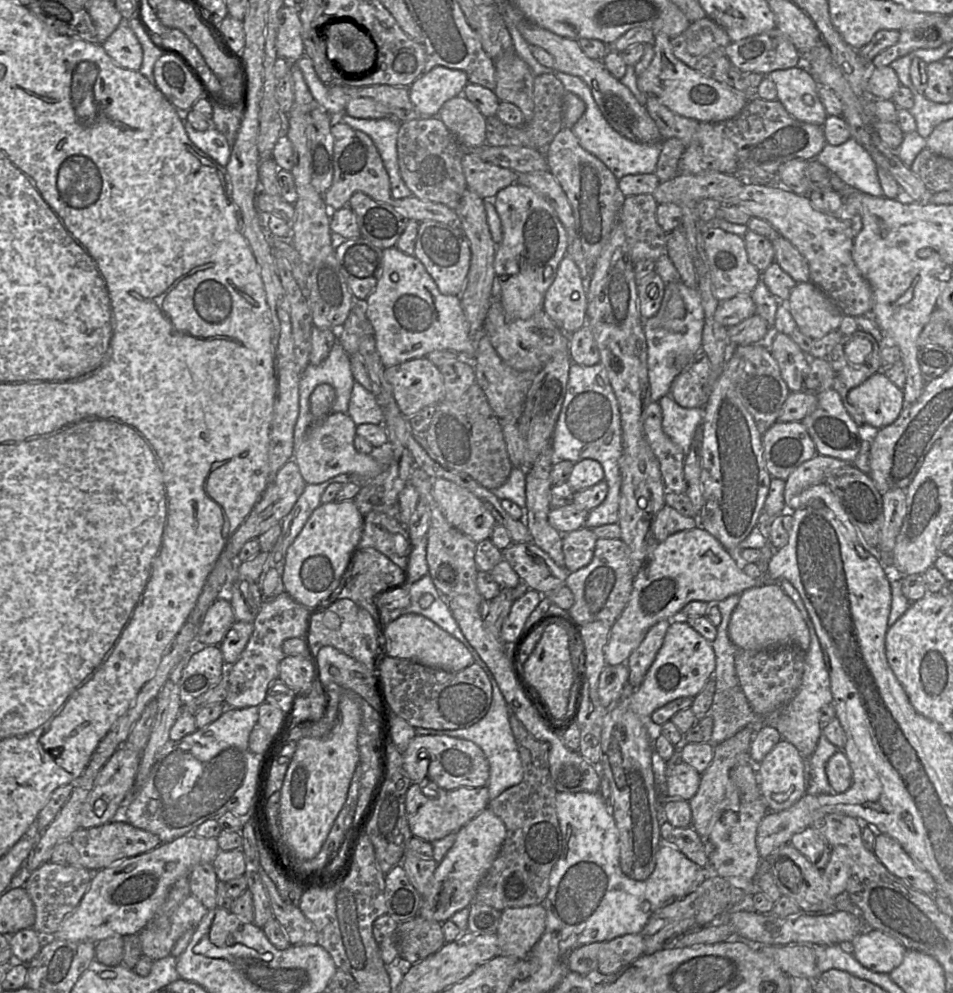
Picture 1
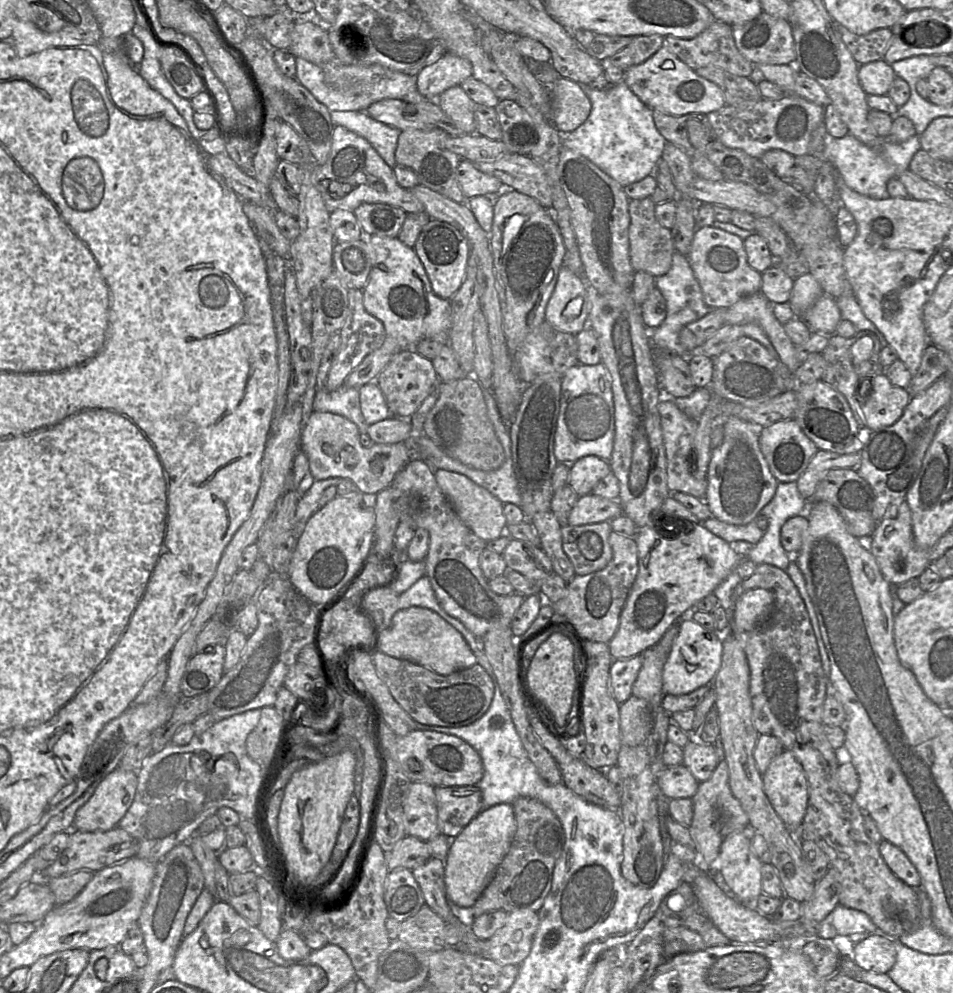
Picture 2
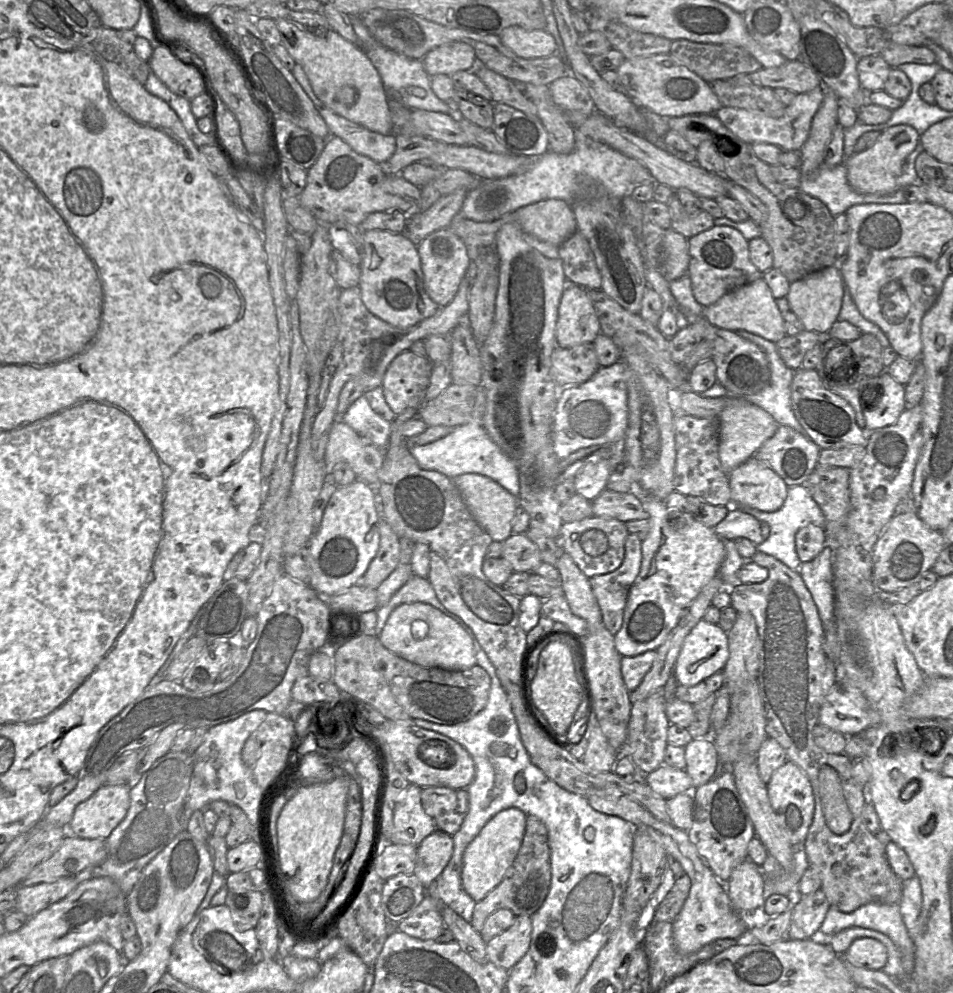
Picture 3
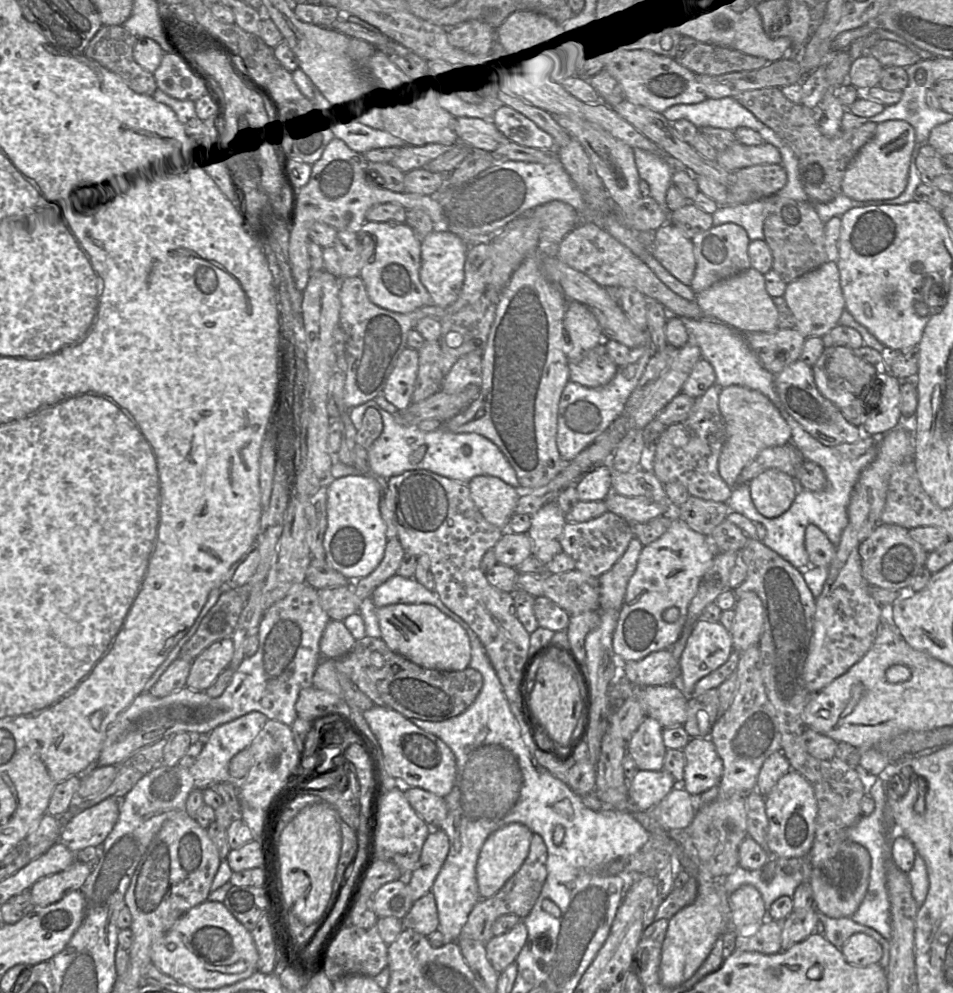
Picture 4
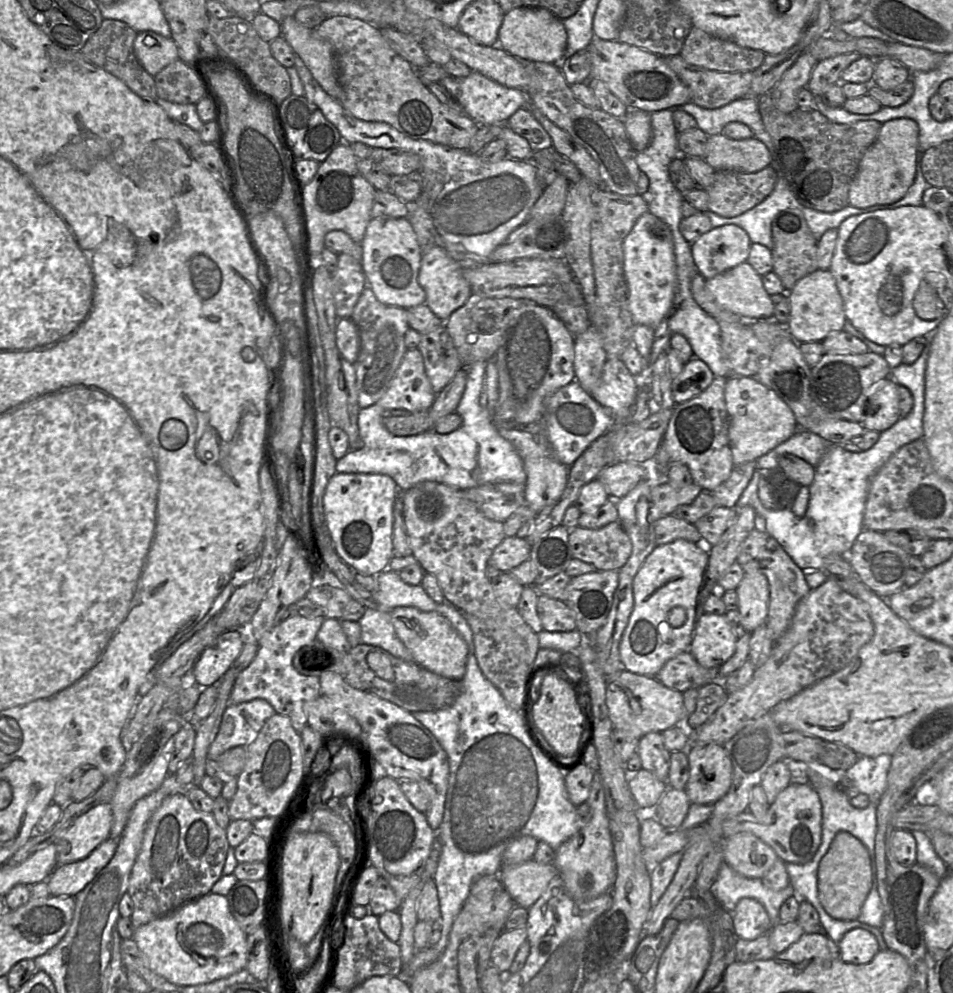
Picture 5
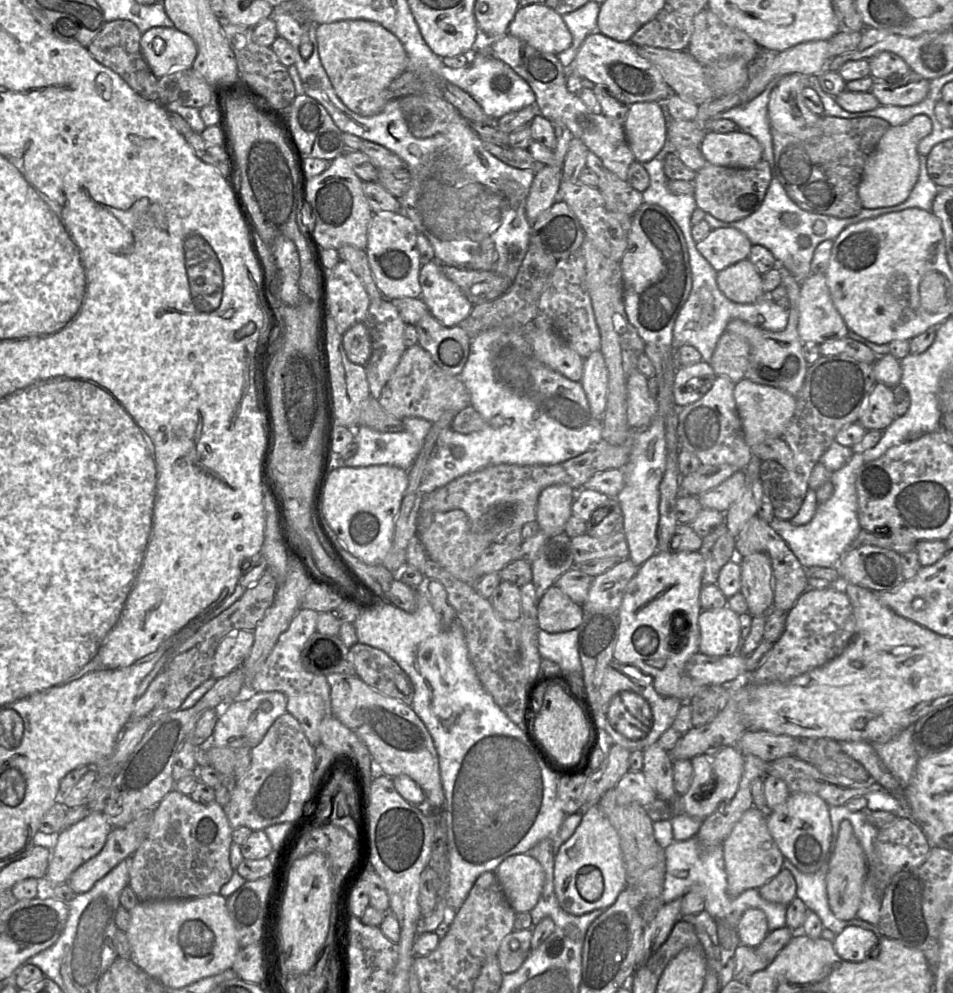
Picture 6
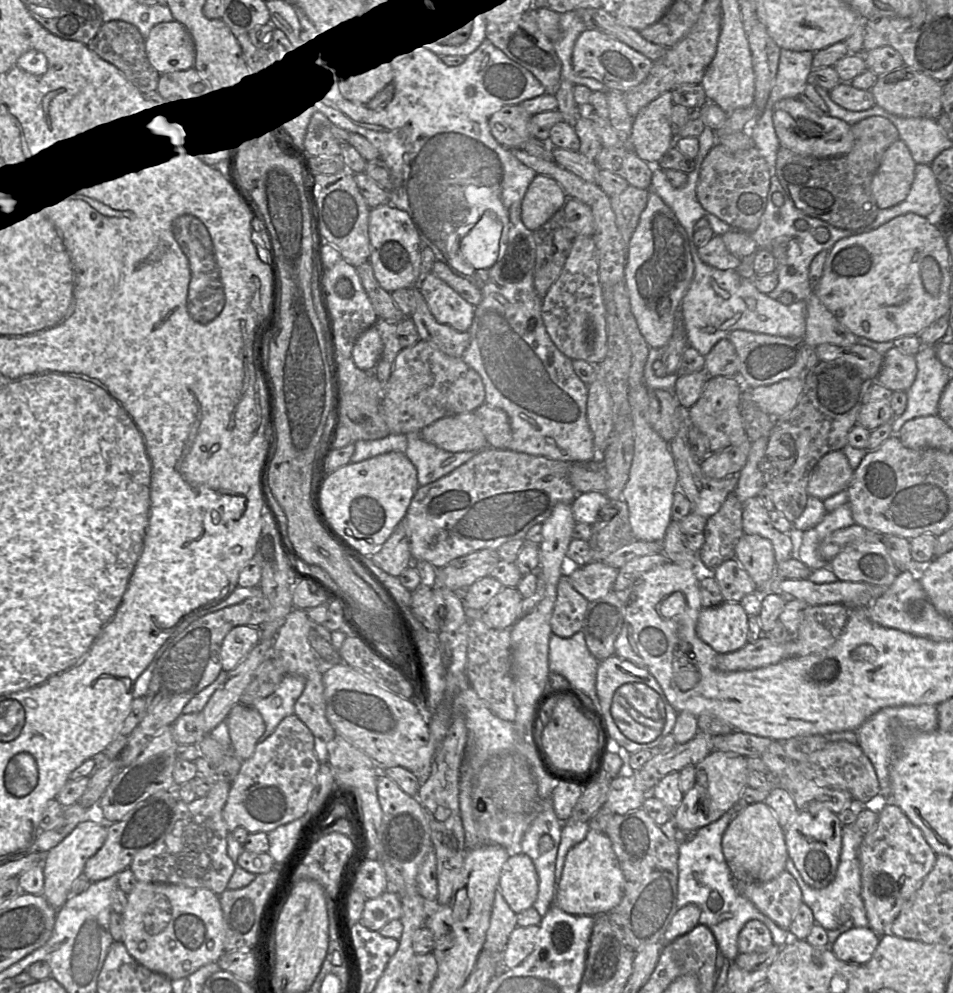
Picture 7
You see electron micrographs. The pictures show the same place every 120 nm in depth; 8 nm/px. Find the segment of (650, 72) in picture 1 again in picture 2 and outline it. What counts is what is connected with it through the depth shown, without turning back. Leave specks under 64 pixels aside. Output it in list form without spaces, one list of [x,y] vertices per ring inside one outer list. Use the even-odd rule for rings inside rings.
[[[665,44],[643,63],[633,64],[625,70],[623,80],[648,107],[673,116],[690,113],[707,115],[726,105],[722,90],[713,82],[697,75],[671,53]]]

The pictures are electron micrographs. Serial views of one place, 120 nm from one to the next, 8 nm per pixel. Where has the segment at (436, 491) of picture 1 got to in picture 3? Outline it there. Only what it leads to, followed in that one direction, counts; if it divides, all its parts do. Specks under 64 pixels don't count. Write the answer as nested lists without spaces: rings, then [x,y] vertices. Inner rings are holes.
[[[461,474],[452,479],[465,504],[475,520],[491,536],[493,541],[503,542],[513,534],[512,520],[519,507],[518,497],[515,497],[493,479],[475,474]]]

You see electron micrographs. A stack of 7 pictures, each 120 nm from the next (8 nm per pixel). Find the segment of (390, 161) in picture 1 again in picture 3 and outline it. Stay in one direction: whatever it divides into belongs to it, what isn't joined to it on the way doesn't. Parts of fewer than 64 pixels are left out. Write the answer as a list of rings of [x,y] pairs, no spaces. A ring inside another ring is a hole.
[[[318,108],[330,135],[343,139],[355,152],[364,155],[377,163],[385,162],[396,150],[396,133],[383,135],[371,131],[330,110]]]

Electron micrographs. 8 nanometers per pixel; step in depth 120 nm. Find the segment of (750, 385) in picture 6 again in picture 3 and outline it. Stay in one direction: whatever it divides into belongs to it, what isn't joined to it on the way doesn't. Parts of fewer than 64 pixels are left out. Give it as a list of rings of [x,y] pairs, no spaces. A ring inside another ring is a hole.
[[[734,398],[717,417],[719,422],[718,455],[723,471],[728,475],[733,469],[750,459],[761,445],[777,431],[779,424],[763,408],[745,399]]]

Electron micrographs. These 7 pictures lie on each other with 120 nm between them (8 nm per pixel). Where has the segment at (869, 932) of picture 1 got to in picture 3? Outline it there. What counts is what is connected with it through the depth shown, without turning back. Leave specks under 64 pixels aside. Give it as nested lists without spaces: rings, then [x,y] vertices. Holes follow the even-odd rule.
[[[862,937],[855,939],[842,956],[857,966],[882,970],[887,963],[888,952],[886,946],[878,939]]]

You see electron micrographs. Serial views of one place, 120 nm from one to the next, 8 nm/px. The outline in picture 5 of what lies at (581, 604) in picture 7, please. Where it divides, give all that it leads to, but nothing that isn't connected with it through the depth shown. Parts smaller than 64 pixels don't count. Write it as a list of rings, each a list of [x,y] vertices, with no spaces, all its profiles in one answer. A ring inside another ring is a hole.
[[[539,594],[537,612],[545,631],[570,632],[576,630],[575,613],[563,601]]]

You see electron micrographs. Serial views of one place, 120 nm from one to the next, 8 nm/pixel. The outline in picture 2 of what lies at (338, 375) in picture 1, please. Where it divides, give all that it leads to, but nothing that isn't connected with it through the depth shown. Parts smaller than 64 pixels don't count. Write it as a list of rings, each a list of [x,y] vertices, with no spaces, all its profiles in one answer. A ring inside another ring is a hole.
[[[342,385],[334,391],[325,388],[317,390],[313,400],[313,411],[341,415],[355,423],[360,434],[367,433],[369,425],[361,412],[358,388]]]

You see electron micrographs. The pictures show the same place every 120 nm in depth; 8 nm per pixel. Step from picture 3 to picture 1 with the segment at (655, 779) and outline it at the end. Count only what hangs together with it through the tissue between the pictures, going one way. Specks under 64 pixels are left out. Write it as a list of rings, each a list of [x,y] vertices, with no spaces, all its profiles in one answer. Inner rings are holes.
[[[679,761],[671,766],[666,777],[666,799],[690,801],[697,793],[701,774],[690,765]]]

